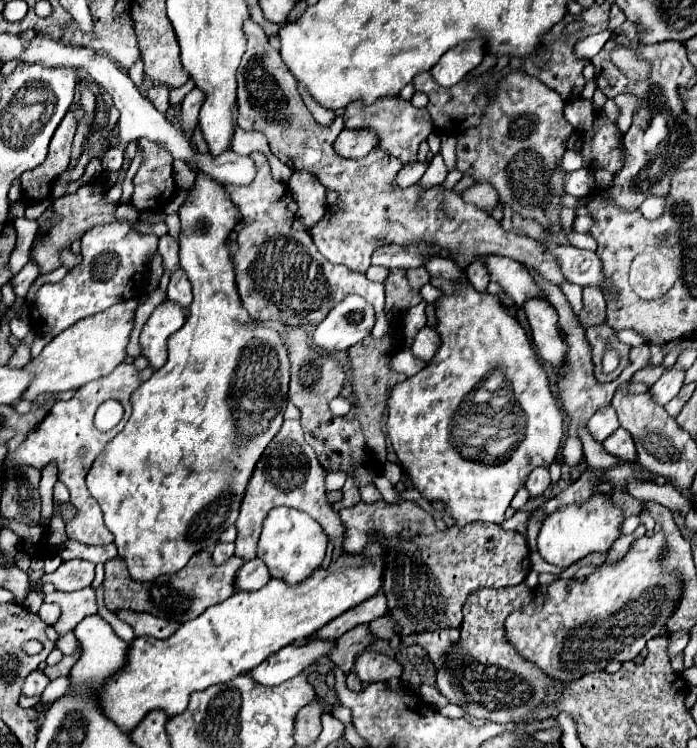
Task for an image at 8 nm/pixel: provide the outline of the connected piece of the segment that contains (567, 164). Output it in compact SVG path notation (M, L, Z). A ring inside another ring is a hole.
M567 150L565 152L565 158L561 162L561 168L565 172L573 172L573 170L581 170L581 168L587 168L587 162L583 162L583 156L579 152L573 152L573 150Z

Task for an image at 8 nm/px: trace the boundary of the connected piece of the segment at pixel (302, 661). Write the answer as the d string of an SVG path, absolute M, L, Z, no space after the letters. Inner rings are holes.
M311 638L303 644L289 644L281 648L277 654L271 654L261 666L253 668L249 674L255 682L263 686L277 686L297 674L301 674L305 668L315 664L319 658L327 656L335 648L337 640L321 640Z

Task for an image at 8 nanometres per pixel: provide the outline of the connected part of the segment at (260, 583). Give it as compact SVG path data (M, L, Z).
M253 558L237 572L237 590L259 590L269 582L269 578L271 574L265 568L265 562L261 562L261 558Z

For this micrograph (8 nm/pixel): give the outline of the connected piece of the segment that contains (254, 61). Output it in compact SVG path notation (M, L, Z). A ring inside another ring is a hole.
M249 20L245 22L245 34L247 52L243 54L237 72L237 126L245 132L261 132L263 124L263 134L267 136L271 152L277 154L283 164L295 170L307 170L315 174L327 190L335 190L339 194L337 204L333 208L327 208L321 222L311 228L311 236L317 248L329 262L343 264L355 272L367 272L375 248L391 242L399 246L425 242L429 246L439 246L441 250L447 250L449 258L459 268L467 268L477 256L501 254L521 264L533 266L543 278L557 286L567 284L567 278L563 276L557 258L545 252L545 246L541 246L533 238L505 232L497 220L493 220L487 212L481 212L477 206L467 204L457 192L441 192L439 186L423 190L415 184L405 190L391 190L391 182L401 170L401 164L393 162L393 158L385 158L385 154L381 154L381 150L377 148L359 159L347 160L337 156L333 152L333 140L343 128L341 118L325 128L317 124L303 104L297 92L297 82L287 70L281 56L265 52L269 40L261 26ZM441 202L445 202L445 214L439 212Z

